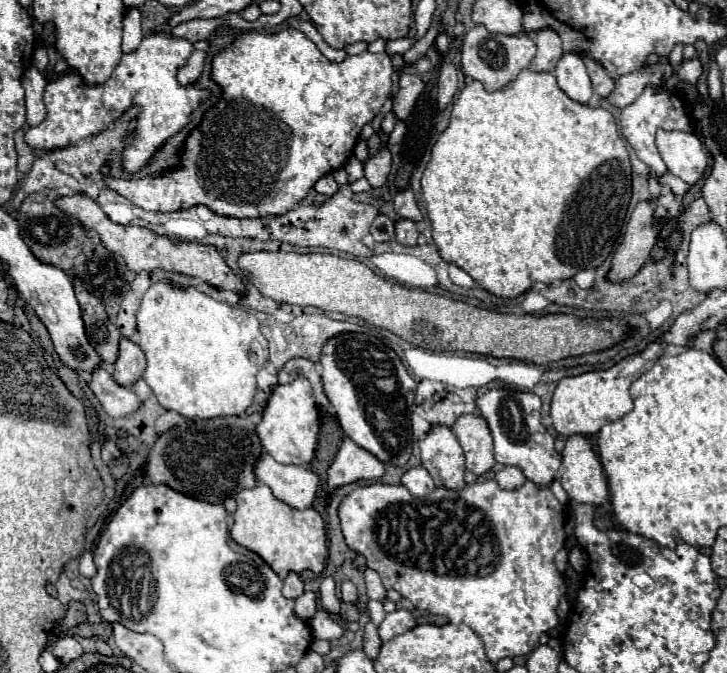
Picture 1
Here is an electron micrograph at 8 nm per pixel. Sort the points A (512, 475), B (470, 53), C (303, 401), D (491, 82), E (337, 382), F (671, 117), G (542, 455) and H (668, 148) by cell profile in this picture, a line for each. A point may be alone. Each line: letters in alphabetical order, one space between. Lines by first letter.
A
B D
C
E
F
G
H

